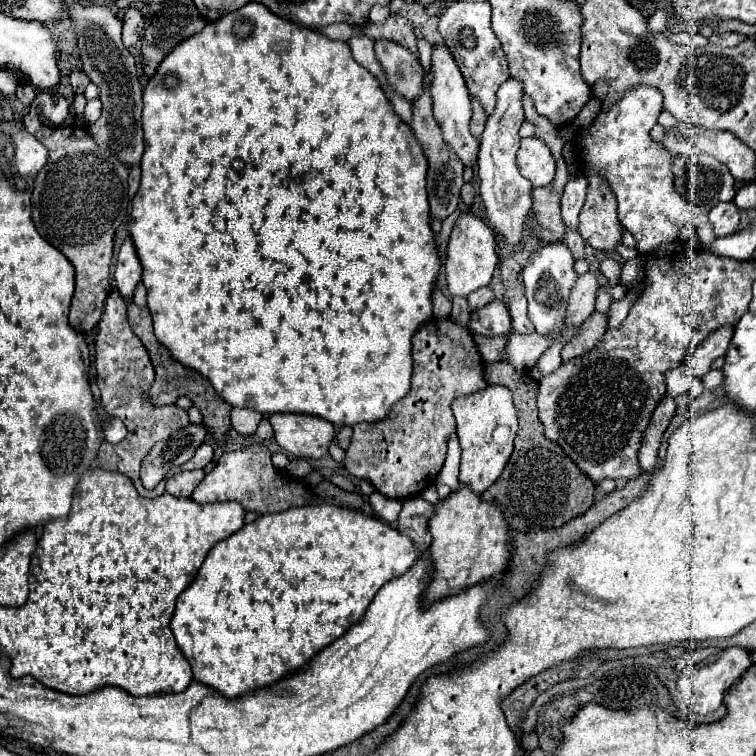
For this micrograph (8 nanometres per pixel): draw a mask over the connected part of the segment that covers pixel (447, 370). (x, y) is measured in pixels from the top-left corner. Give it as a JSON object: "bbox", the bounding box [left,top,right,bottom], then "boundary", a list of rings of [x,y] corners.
{"bbox":[344,318,488,498],"boundary":[[[450,318],[430,320],[414,334],[412,360],[414,372],[408,396],[392,408],[386,420],[356,424],[352,442],[346,448],[344,468],[360,480],[370,480],[388,498],[410,498],[434,484],[446,458],[448,436],[456,428],[452,402],[488,386],[482,374],[482,358],[470,330]]]}

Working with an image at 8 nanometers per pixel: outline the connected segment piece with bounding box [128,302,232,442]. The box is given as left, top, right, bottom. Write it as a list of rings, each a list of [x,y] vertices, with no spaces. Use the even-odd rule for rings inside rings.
[[[128,302],[128,322],[130,322],[134,334],[140,336],[142,344],[150,352],[150,358],[152,358],[152,364],[154,364],[154,370],[156,370],[156,380],[154,380],[152,388],[148,390],[148,402],[152,406],[170,406],[170,404],[176,404],[176,400],[180,396],[188,396],[194,402],[194,406],[202,412],[206,430],[210,434],[214,434],[214,438],[218,442],[224,442],[226,436],[228,436],[228,432],[230,432],[230,408],[232,406],[214,392],[214,388],[210,386],[210,382],[200,372],[196,372],[196,370],[180,364],[178,360],[174,360],[174,356],[170,356],[168,348],[156,340],[156,336],[152,332],[152,316],[150,316],[148,308],[140,308],[134,302]]]

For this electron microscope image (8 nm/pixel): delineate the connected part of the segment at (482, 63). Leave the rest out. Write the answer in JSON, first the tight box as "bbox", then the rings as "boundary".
{"bbox":[438,2,510,114],"boundary":[[[454,2],[450,8],[442,12],[438,24],[440,34],[466,80],[470,96],[478,98],[488,114],[496,104],[498,86],[510,78],[508,60],[502,50],[502,44],[490,28],[490,14],[492,14],[492,6],[488,2]]]}

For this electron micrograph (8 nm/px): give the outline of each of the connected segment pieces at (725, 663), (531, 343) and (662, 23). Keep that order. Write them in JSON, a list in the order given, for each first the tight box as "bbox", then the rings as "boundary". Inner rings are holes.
[{"bbox":[678,646,754,716],"boundary":[[[734,646],[734,648],[726,648],[726,650],[718,652],[716,656],[706,658],[700,664],[688,666],[678,678],[678,700],[680,700],[680,704],[690,708],[698,716],[708,716],[708,714],[716,712],[722,706],[724,694],[728,692],[728,688],[732,688],[736,682],[740,682],[740,678],[750,670],[752,664],[754,662],[750,658],[750,652]]]},{"bbox":[504,332,546,370],"boundary":[[[512,332],[508,336],[504,362],[514,366],[516,370],[530,370],[544,350],[546,350],[546,344],[544,340],[540,340],[540,336],[536,336],[536,332],[528,336],[520,336]]]},{"bbox":[648,10,668,32],"boundary":[[[656,10],[650,20],[648,20],[648,30],[652,32],[664,32],[668,24],[668,12],[666,10]]]}]

